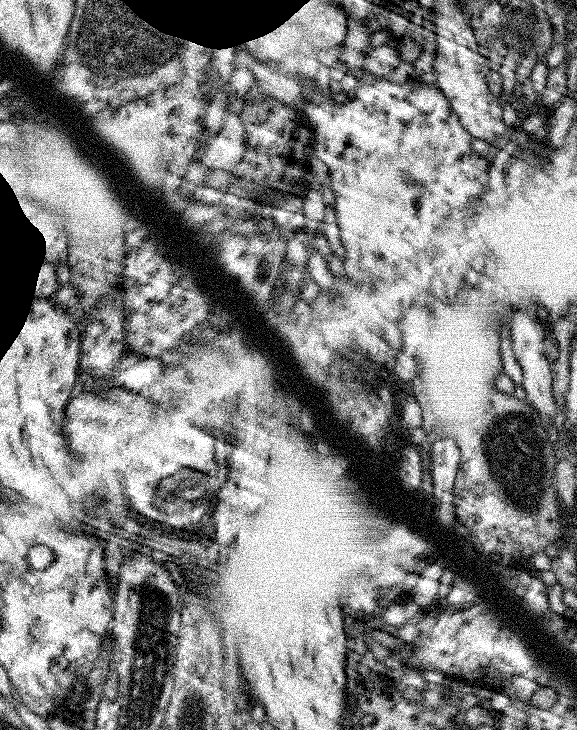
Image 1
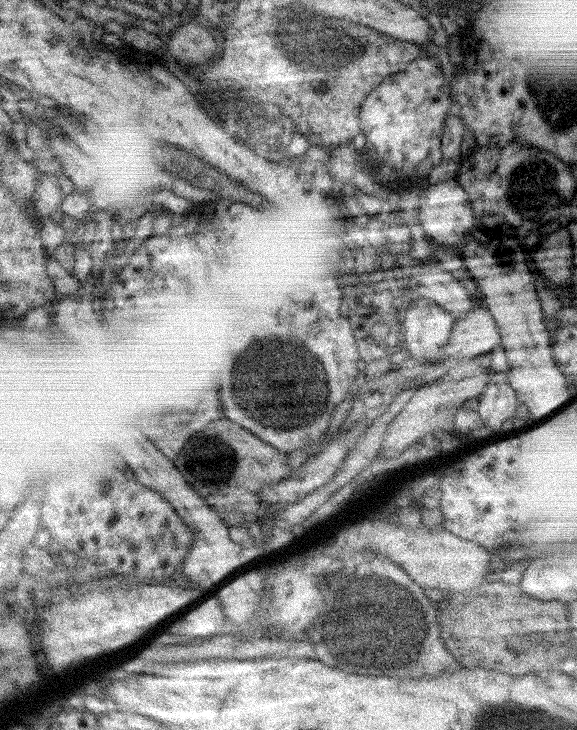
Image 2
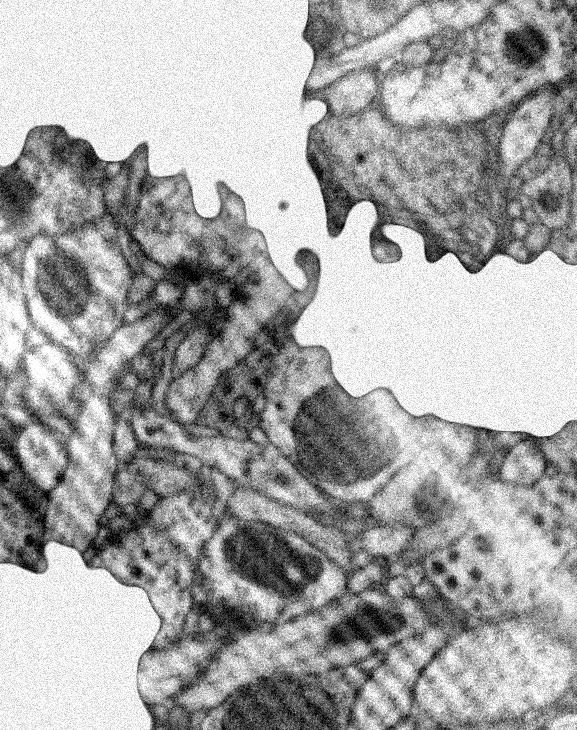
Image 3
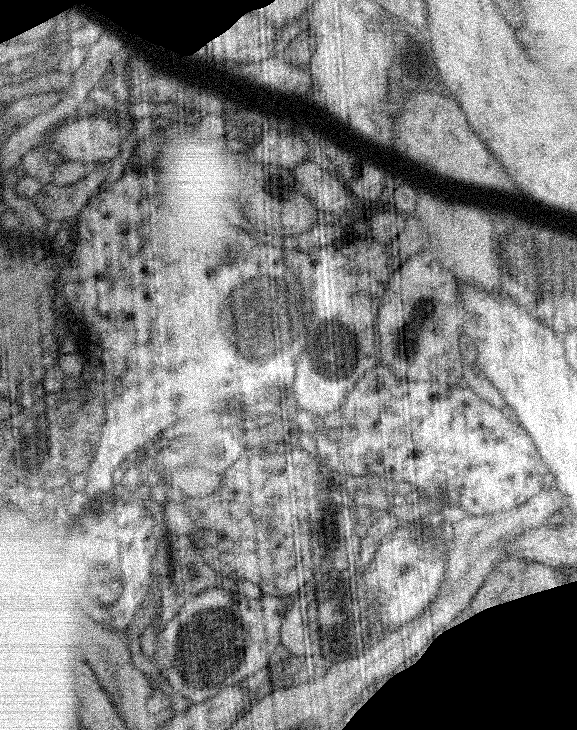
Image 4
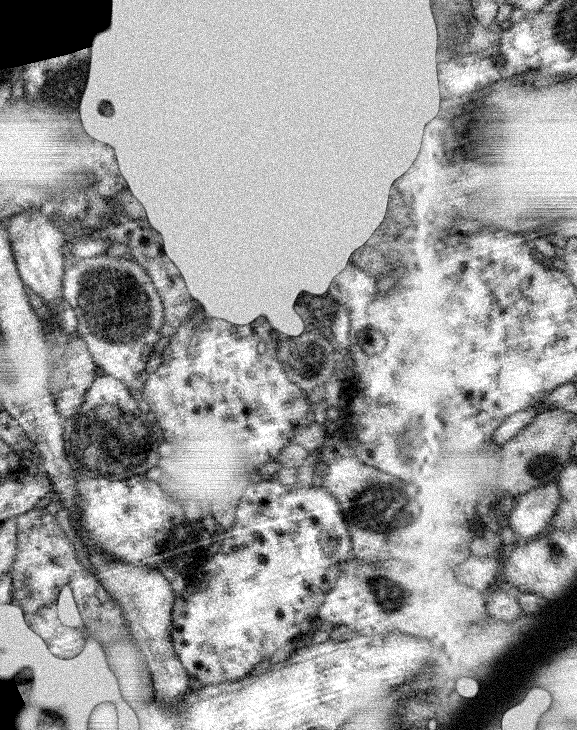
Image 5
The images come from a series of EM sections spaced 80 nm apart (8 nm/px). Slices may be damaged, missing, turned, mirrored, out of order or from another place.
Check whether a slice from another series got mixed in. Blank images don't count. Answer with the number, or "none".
1

